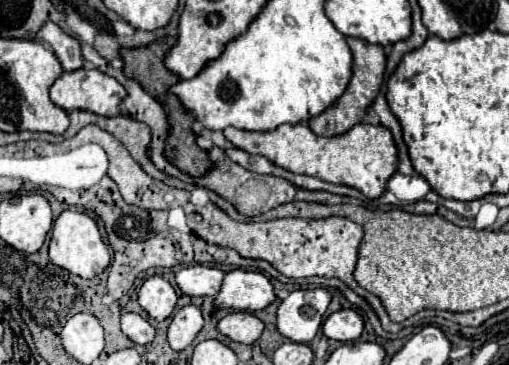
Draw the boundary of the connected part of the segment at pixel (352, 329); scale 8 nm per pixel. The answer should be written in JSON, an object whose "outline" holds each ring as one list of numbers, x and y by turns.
{"outline":[[340,309,322,323,322,333,334,341,356,341,362,335,364,321,354,309]]}

